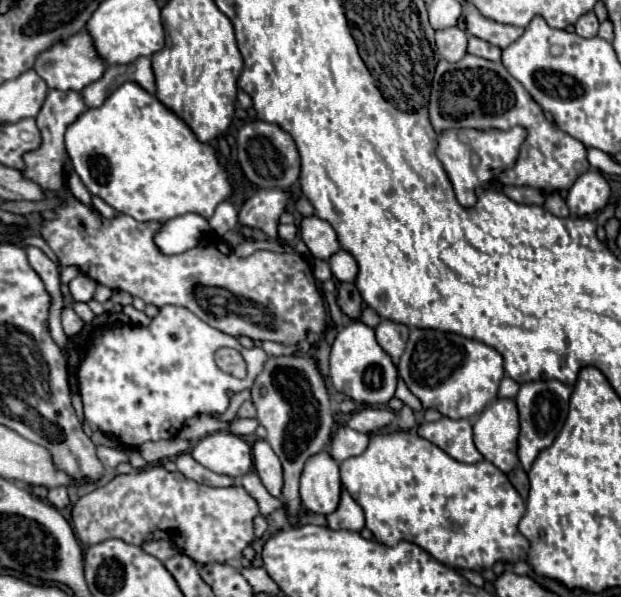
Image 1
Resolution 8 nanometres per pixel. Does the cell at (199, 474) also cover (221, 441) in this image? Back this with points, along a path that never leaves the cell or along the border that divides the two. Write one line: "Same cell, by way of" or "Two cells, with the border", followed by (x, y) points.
Two cells, with the border (189, 452), (205, 468), (217, 474), (231, 476), (231, 478), (237, 480)

